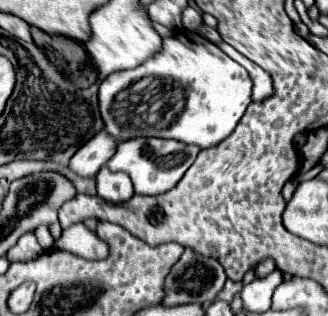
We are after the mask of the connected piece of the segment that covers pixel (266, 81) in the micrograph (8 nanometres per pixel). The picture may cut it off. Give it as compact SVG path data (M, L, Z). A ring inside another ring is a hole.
M219 43L219 47L223 49L223 53L227 53L233 61L237 61L241 67L245 67L249 71L249 75L253 79L253 101L265 101L265 99L273 97L273 79L267 71L263 71L259 65L249 61L245 55L235 51L231 45Z

